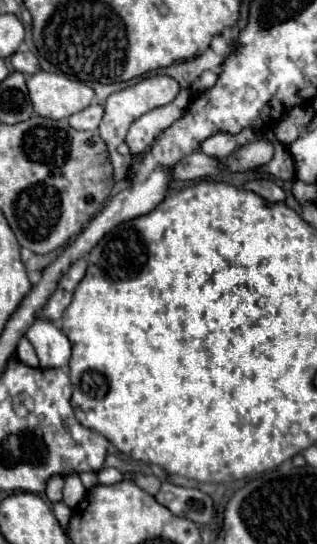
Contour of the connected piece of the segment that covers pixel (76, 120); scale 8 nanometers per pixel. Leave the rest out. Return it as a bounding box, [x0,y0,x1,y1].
[69,103,103,131]

